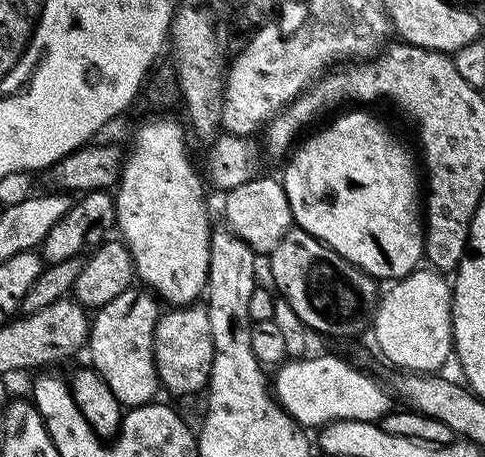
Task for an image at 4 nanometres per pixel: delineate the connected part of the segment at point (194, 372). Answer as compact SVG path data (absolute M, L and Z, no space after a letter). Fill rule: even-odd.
M194 303L188 307L173 307L170 313L162 312L155 323L153 358L157 379L162 390L177 397L189 397L206 388L211 375L211 363L215 355L215 343L211 343L211 319L205 305Z

